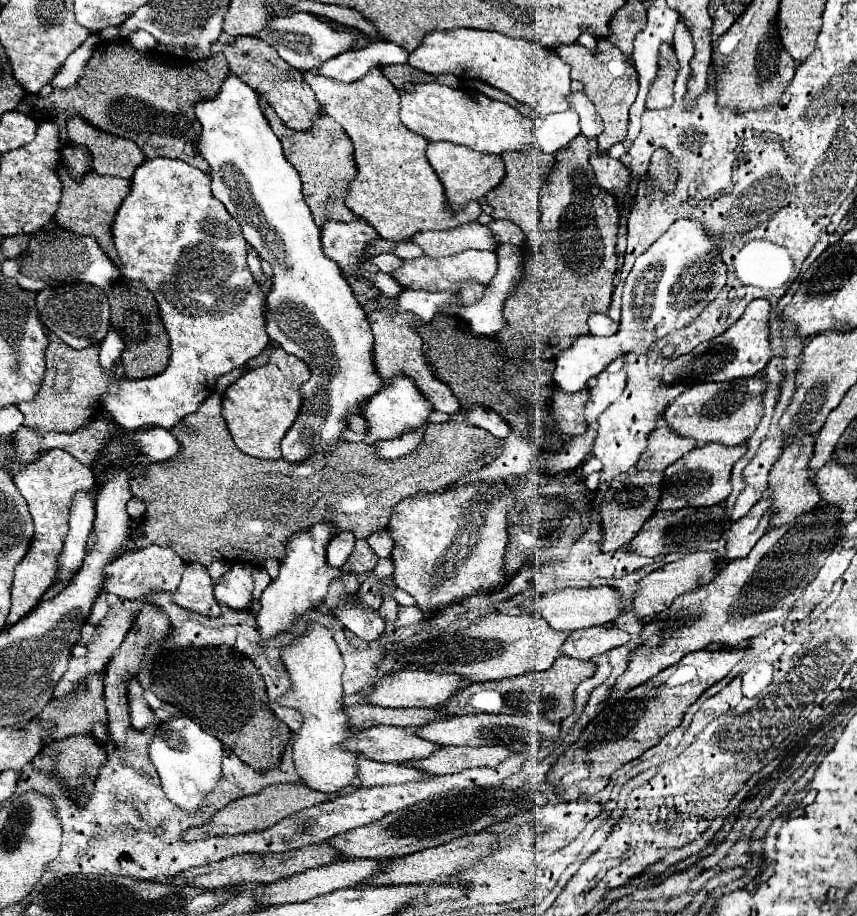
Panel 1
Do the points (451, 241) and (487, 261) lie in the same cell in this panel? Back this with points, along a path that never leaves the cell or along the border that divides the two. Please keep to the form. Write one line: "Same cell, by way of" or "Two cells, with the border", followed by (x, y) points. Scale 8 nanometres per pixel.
Two cells, with the border (424, 255), (427, 255), (429, 258), (437, 259), (442, 257), (449, 257), (450, 255), (459, 254), (459, 252), (464, 252), (468, 249), (485, 250)

